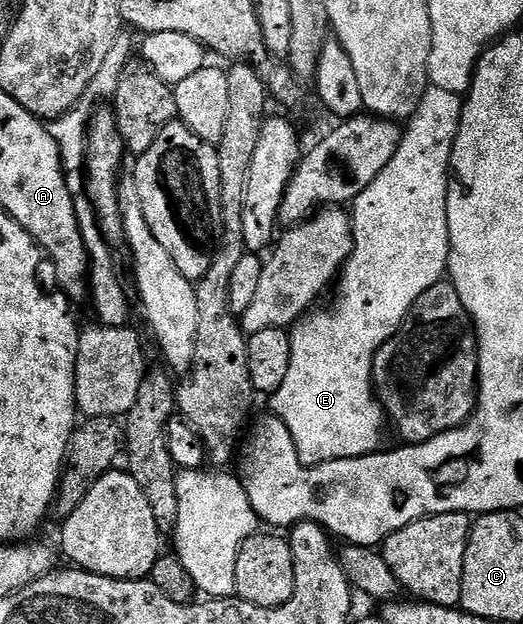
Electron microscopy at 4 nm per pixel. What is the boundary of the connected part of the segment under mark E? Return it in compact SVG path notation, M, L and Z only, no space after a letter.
M429 85L418 108L407 119L394 160L390 160L374 184L351 203L352 255L338 275L340 291L336 294L336 303L329 310L317 309L309 313L291 327L290 372L286 372L282 388L271 395L270 410L283 420L286 428L290 428L290 436L304 466L357 458L381 449L386 415L372 385L372 365L382 344L395 336L418 296L445 277L450 252L448 183L452 149L460 131L463 111L461 95Z

